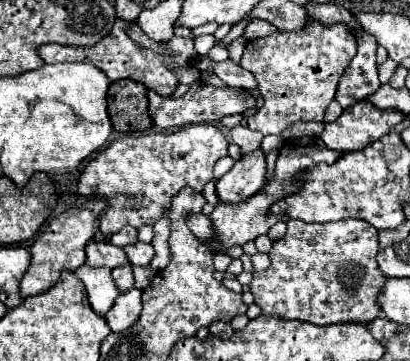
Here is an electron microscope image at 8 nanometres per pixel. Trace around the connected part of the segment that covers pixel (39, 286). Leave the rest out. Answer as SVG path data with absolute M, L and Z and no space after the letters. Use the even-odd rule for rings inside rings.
M95 198L95 200L87 200L79 208L65 210L63 214L59 214L57 218L53 218L49 222L45 232L35 238L33 248L29 250L31 264L29 264L29 268L23 274L21 284L19 284L19 288L21 288L19 292L23 296L35 296L35 294L45 292L47 288L51 288L59 280L61 270L75 270L75 268L85 264L85 246L93 238L93 226L103 210L105 210L105 202Z

